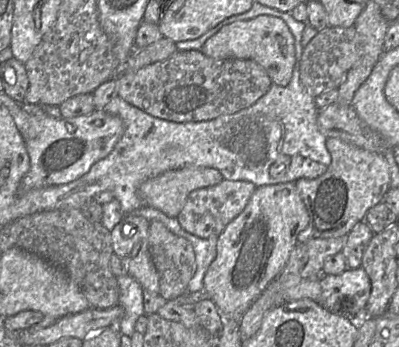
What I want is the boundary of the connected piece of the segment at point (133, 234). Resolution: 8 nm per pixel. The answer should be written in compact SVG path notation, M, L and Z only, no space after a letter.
M124 215L111 231L113 252L126 268L127 275L138 281L144 290L159 293L159 276L148 249L149 221L137 215Z

